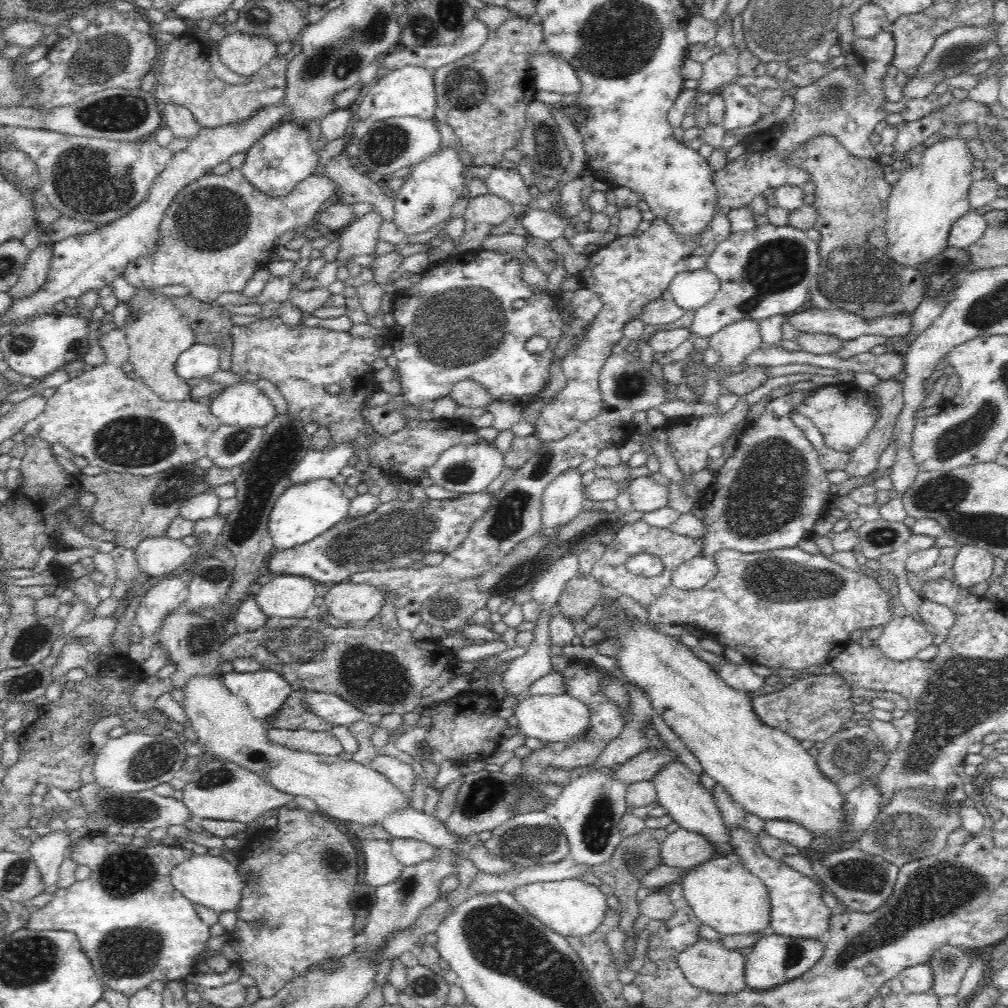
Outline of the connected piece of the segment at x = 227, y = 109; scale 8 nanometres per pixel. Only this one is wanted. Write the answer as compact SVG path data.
M190 30L166 45L156 68L158 82L153 93L156 103L180 105L188 109L201 128L216 130L228 125L239 125L251 119L258 111L281 103L286 86L288 59L284 55L272 58L244 84L226 83L216 77L209 55Z

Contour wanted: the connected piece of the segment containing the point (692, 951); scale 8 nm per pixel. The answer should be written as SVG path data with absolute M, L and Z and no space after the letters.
M700 939L680 953L677 963L688 982L697 989L720 995L737 995L745 989L746 957L740 951L728 950L720 941Z

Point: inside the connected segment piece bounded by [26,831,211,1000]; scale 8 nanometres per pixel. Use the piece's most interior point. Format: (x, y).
(135, 928)

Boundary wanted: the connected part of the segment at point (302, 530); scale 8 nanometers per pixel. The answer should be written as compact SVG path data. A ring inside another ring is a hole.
M330 479L288 485L269 514L268 528L274 548L281 551L300 546L333 529L347 516L349 504L350 501L342 493L342 488Z

